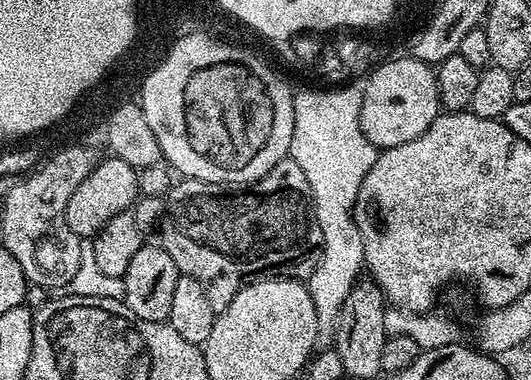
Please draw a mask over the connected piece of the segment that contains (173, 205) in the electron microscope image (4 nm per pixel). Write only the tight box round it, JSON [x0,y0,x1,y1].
[158,156,324,310]

